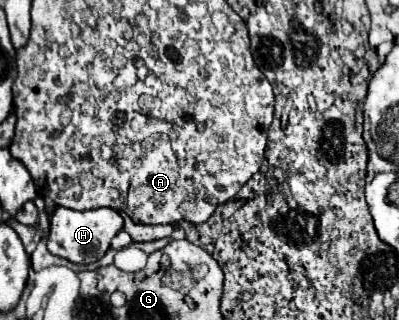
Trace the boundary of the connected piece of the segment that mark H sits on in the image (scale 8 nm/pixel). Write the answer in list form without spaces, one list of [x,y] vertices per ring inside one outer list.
[[[57,206],[49,224],[51,224],[47,236],[49,252],[63,256],[75,264],[83,264],[83,262],[89,264],[99,260],[107,252],[107,248],[111,246],[111,238],[123,228],[123,218],[113,208],[95,208],[95,210],[79,212],[79,210]]]

